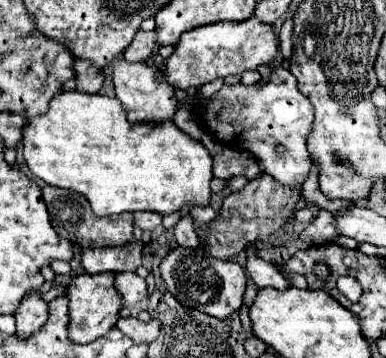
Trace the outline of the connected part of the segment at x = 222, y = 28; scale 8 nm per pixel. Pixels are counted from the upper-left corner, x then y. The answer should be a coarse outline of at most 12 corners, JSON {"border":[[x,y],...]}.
{"border":[[251,17],[181,35],[165,63],[187,91],[271,63],[271,25]]}

